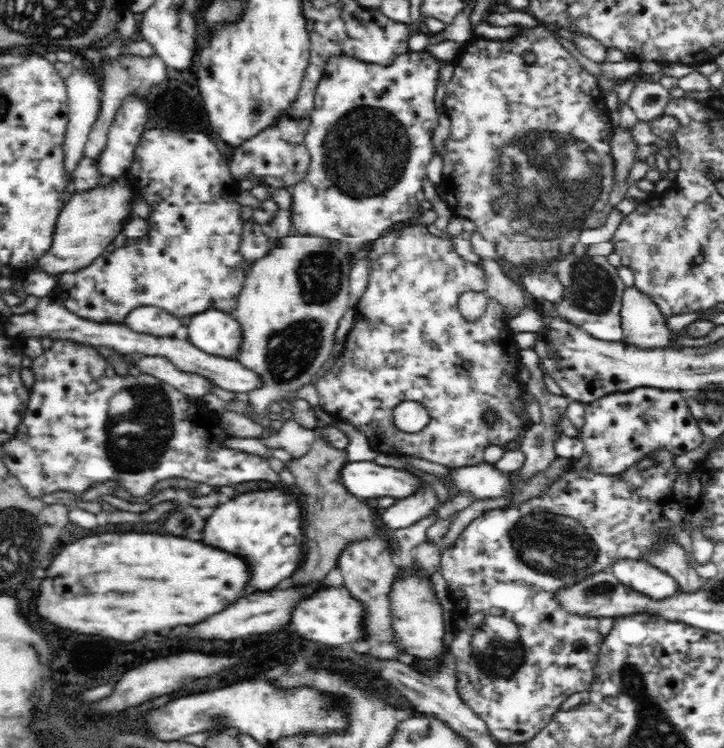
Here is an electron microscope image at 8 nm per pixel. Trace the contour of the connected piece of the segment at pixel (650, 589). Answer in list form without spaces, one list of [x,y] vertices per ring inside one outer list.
[[[618,560],[609,568],[619,583],[630,587],[652,600],[662,600],[679,593],[680,584],[676,577],[669,576],[660,568],[645,560]]]

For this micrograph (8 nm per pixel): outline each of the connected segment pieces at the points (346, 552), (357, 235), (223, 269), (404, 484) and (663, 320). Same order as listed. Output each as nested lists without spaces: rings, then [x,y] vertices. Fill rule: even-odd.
[[[372,538],[372,540],[352,541],[350,548],[344,548],[340,556],[340,570],[346,582],[346,588],[350,594],[366,605],[364,616],[368,632],[370,632],[370,654],[372,658],[384,662],[392,658],[400,658],[400,650],[394,644],[394,628],[392,602],[390,602],[390,592],[393,591],[393,584],[398,578],[398,568],[392,564],[392,548],[386,540],[382,538]],[[380,642],[380,644],[378,644]]]
[[[408,50],[406,52],[403,52],[401,55],[398,55],[391,65],[368,64],[366,62],[356,60],[352,56],[332,56],[330,60],[326,62],[326,65],[323,66],[324,74],[322,77],[322,81],[318,86],[316,92],[315,106],[313,112],[311,113],[311,124],[308,128],[308,132],[306,132],[305,134],[305,146],[308,150],[308,153],[310,154],[309,169],[308,172],[306,172],[305,177],[299,183],[294,185],[294,191],[292,193],[292,224],[294,224],[295,227],[293,232],[300,233],[300,235],[321,236],[327,240],[338,241],[340,243],[340,250],[342,250],[342,252],[359,256],[362,253],[362,250],[366,250],[373,241],[378,240],[378,238],[386,235],[386,230],[394,230],[409,224],[409,222],[411,221],[410,219],[414,218],[417,211],[420,210],[419,202],[416,199],[416,192],[418,192],[418,190],[422,190],[422,184],[424,184],[425,179],[426,166],[430,164],[430,161],[435,156],[435,154],[433,153],[432,137],[434,134],[434,130],[436,130],[436,127],[439,126],[439,118],[441,115],[438,114],[435,104],[435,94],[438,88],[440,68],[442,68],[442,60],[438,59],[438,57],[432,54],[431,51],[414,52]]]
[[[156,127],[146,129],[141,134],[140,141],[134,152],[134,159],[128,168],[127,175],[131,178],[133,188],[140,190],[142,198],[146,200],[152,210],[151,218],[146,221],[149,227],[146,236],[144,236],[144,238],[138,238],[137,240],[128,239],[124,248],[118,248],[113,253],[104,251],[92,264],[87,265],[82,268],[82,270],[78,269],[74,272],[62,273],[59,276],[58,291],[60,291],[60,294],[64,294],[64,296],[62,296],[62,298],[64,298],[63,306],[72,312],[72,314],[78,316],[78,318],[89,320],[90,322],[97,322],[98,324],[122,324],[125,322],[125,318],[129,315],[130,311],[138,307],[152,306],[164,309],[168,314],[186,323],[186,320],[190,318],[190,316],[196,316],[196,314],[206,312],[206,310],[221,310],[229,315],[232,315],[236,310],[239,294],[244,286],[245,278],[249,270],[248,266],[244,263],[244,257],[239,251],[240,243],[242,242],[242,230],[244,230],[246,222],[241,218],[242,207],[234,202],[236,192],[240,192],[242,188],[239,184],[236,184],[236,177],[229,169],[229,161],[225,156],[220,154],[218,146],[214,146],[212,138],[208,138],[206,134],[200,134],[200,132],[182,132],[182,134],[176,134],[176,136],[178,136],[178,140],[176,140],[178,150],[180,150],[188,160],[194,160],[194,162],[198,162],[198,164],[168,164],[168,129]]]
[[[347,461],[339,478],[350,494],[364,499],[390,496],[392,500],[404,500],[414,496],[414,492],[426,484],[424,478],[414,476],[414,473],[370,461]]]
[[[628,287],[622,296],[623,335],[619,340],[640,350],[657,350],[657,348],[675,349],[679,333],[669,330],[668,317],[659,310],[650,295]]]

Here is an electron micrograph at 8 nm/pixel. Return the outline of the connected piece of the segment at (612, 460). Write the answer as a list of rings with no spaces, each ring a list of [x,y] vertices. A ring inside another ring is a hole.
[[[642,388],[612,392],[585,406],[585,423],[578,438],[589,456],[589,469],[600,476],[614,476],[630,470],[648,453],[688,454],[707,440],[690,412],[683,392],[673,389]]]

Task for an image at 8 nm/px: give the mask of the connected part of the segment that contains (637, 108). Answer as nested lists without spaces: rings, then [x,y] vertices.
[[[640,82],[632,92],[628,104],[638,117],[638,121],[654,122],[665,116],[667,105],[673,100],[671,92],[659,83]]]

